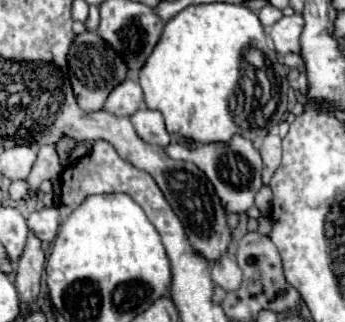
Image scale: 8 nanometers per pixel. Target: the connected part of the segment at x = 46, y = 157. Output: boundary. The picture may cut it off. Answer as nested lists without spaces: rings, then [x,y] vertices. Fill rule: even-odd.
[[[53,144],[43,146],[39,150],[37,162],[35,162],[35,166],[33,166],[33,170],[31,170],[29,178],[27,178],[29,188],[27,188],[27,192],[25,192],[23,198],[31,200],[39,192],[39,186],[41,186],[43,180],[59,180],[61,172],[63,172],[63,168],[59,164],[59,156],[57,156],[55,146]]]

